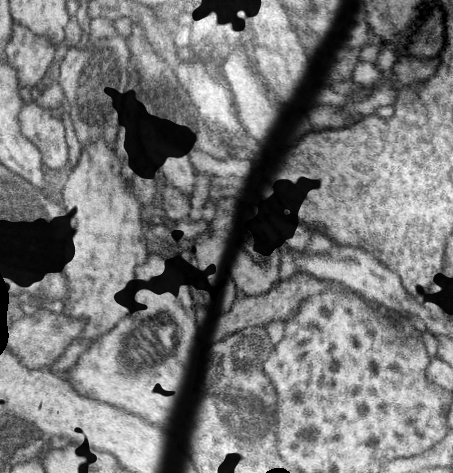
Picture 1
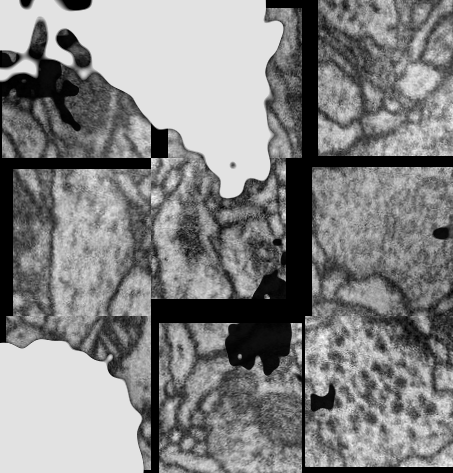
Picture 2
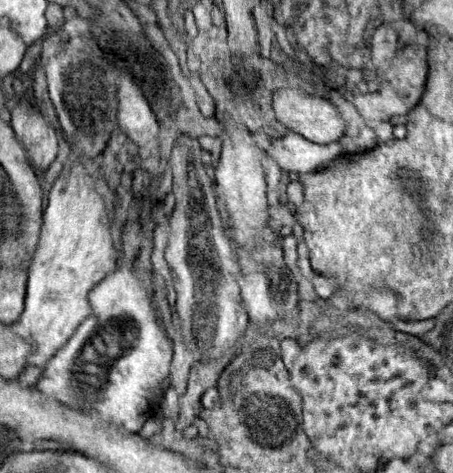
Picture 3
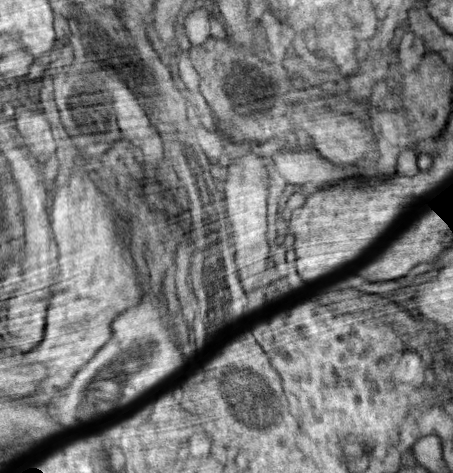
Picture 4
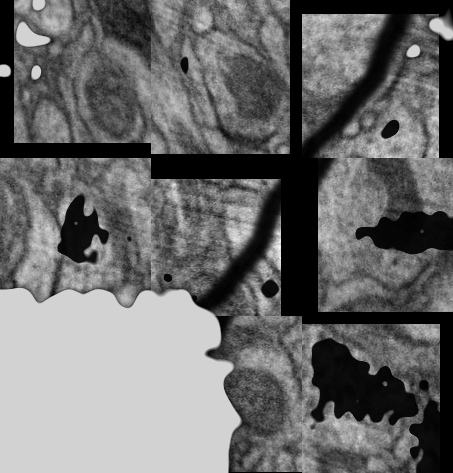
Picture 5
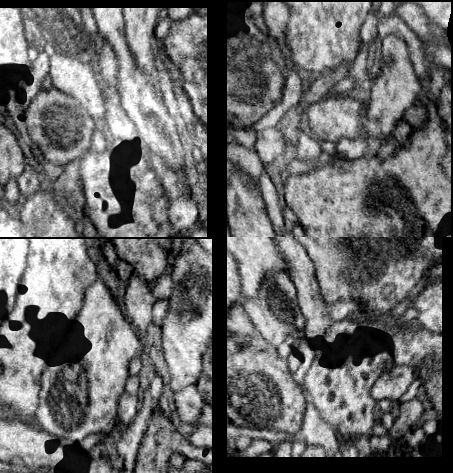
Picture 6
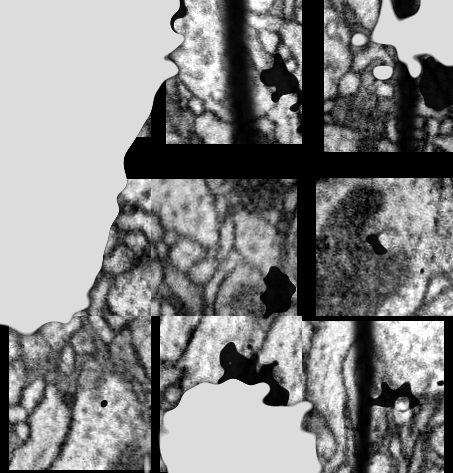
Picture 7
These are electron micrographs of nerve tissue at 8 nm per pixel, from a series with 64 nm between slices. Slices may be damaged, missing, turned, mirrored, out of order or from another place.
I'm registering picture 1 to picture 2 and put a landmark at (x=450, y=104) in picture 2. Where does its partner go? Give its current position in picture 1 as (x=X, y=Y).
(x=428, y=101)

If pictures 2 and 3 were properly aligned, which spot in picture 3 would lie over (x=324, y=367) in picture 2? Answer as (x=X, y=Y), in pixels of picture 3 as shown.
(x=316, y=378)

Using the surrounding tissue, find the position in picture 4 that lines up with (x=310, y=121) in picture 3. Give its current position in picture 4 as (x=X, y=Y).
(x=329, y=137)

